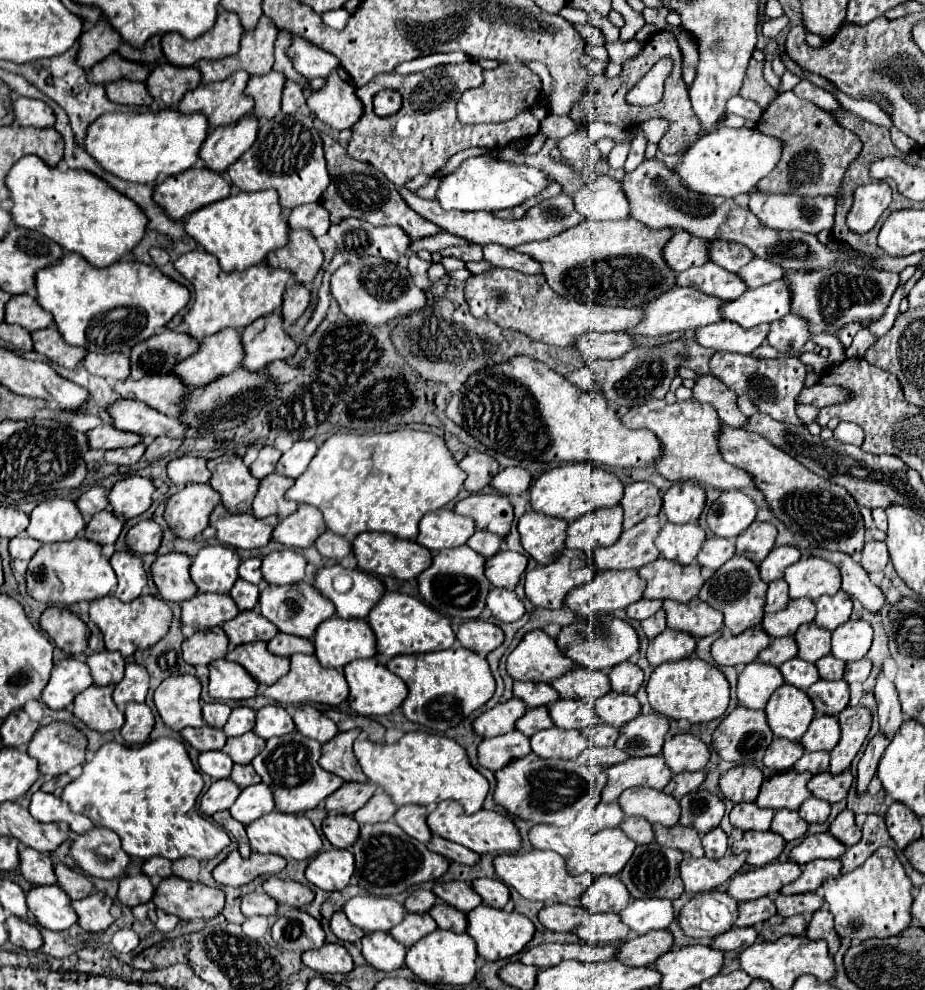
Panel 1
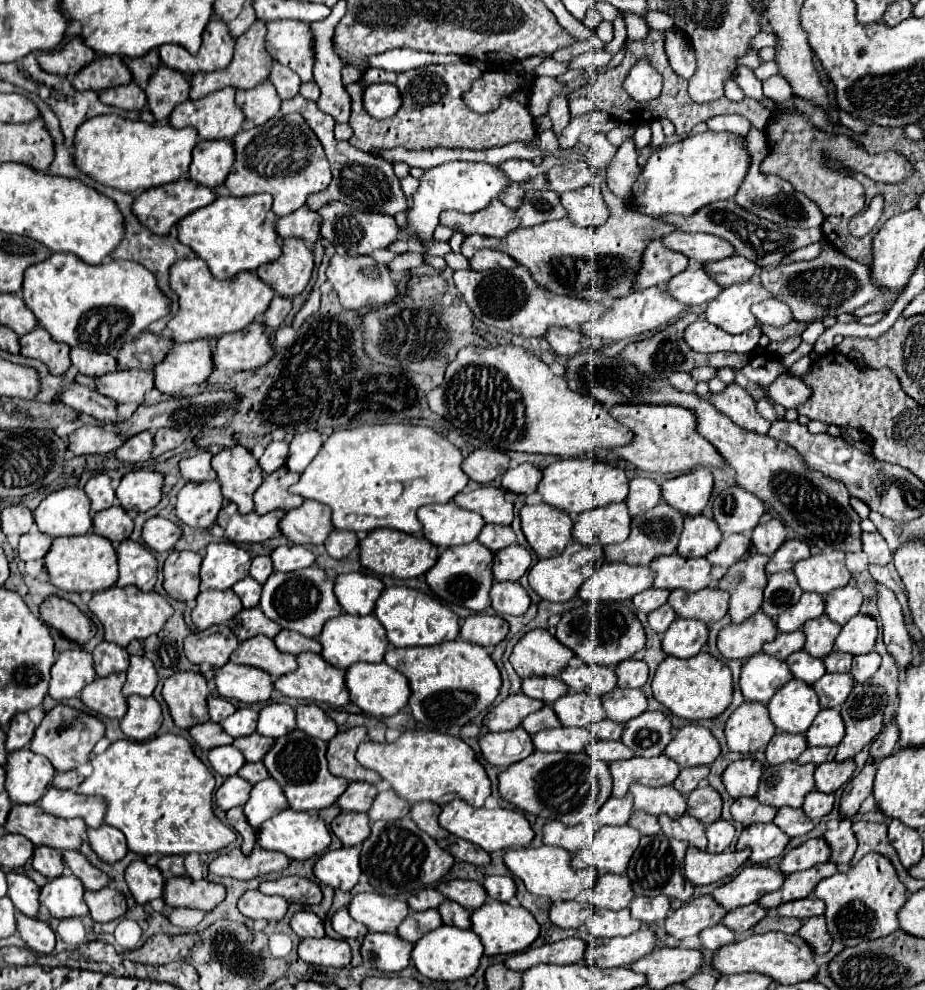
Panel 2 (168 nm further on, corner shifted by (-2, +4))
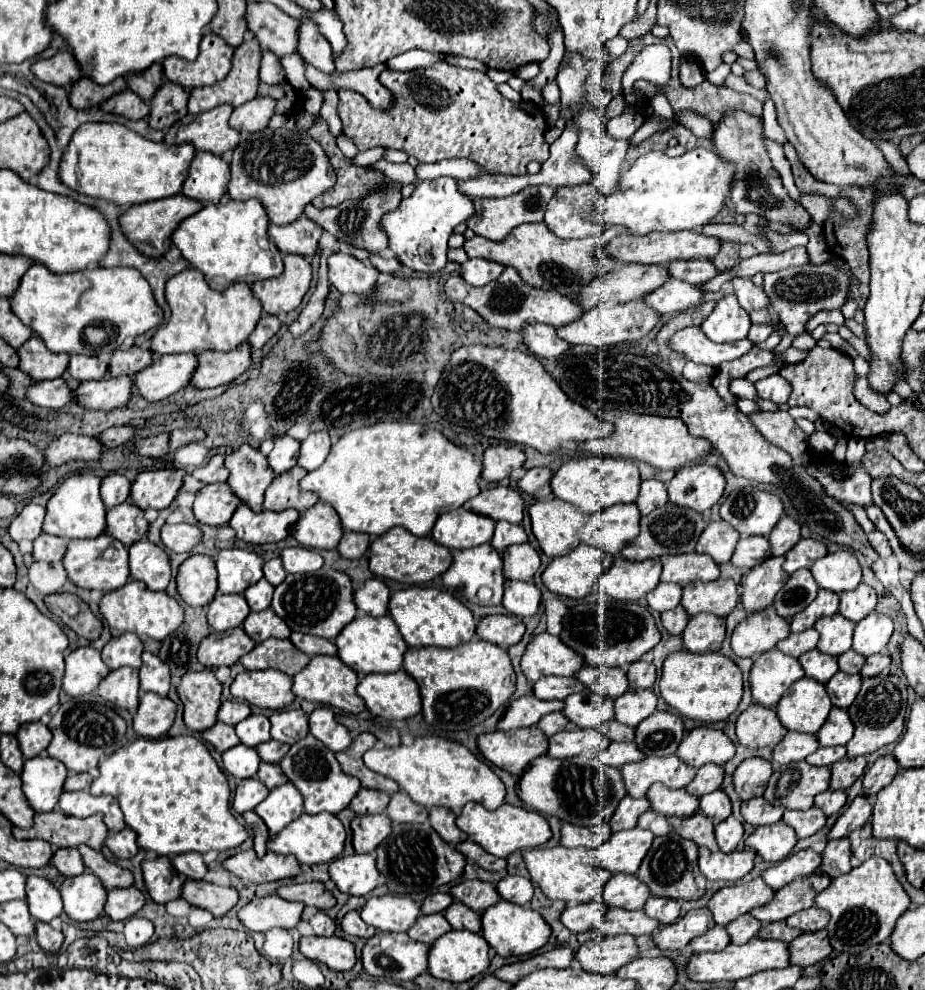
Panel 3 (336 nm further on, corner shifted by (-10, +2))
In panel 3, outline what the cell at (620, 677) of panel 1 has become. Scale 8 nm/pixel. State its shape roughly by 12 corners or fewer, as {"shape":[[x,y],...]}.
{"shape":[[634,662],[628,668],[632,688],[652,688],[656,668],[648,662]]}

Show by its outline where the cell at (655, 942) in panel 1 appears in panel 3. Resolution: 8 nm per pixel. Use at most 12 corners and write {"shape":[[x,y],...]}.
{"shape":[[632,936],[584,942],[576,960],[586,972],[614,974],[634,960]]}

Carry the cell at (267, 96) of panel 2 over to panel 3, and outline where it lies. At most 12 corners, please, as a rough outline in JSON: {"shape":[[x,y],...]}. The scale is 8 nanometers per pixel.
{"shape":[[254,98],[230,116],[238,132],[264,130],[274,98]]}

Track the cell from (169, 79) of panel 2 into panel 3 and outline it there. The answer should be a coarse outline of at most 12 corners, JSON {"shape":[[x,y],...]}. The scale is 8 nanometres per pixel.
{"shape":[[166,80],[152,98],[148,124],[170,128],[188,114],[186,90]]}

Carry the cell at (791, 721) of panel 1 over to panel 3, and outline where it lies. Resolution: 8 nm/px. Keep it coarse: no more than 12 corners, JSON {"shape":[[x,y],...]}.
{"shape":[[804,676],[776,712],[788,730],[816,734],[832,702],[824,684]]}

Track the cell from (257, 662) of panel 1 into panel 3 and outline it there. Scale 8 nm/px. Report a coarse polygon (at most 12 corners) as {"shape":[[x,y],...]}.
{"shape":[[268,638],[240,662],[294,676],[310,662],[290,640]]}

